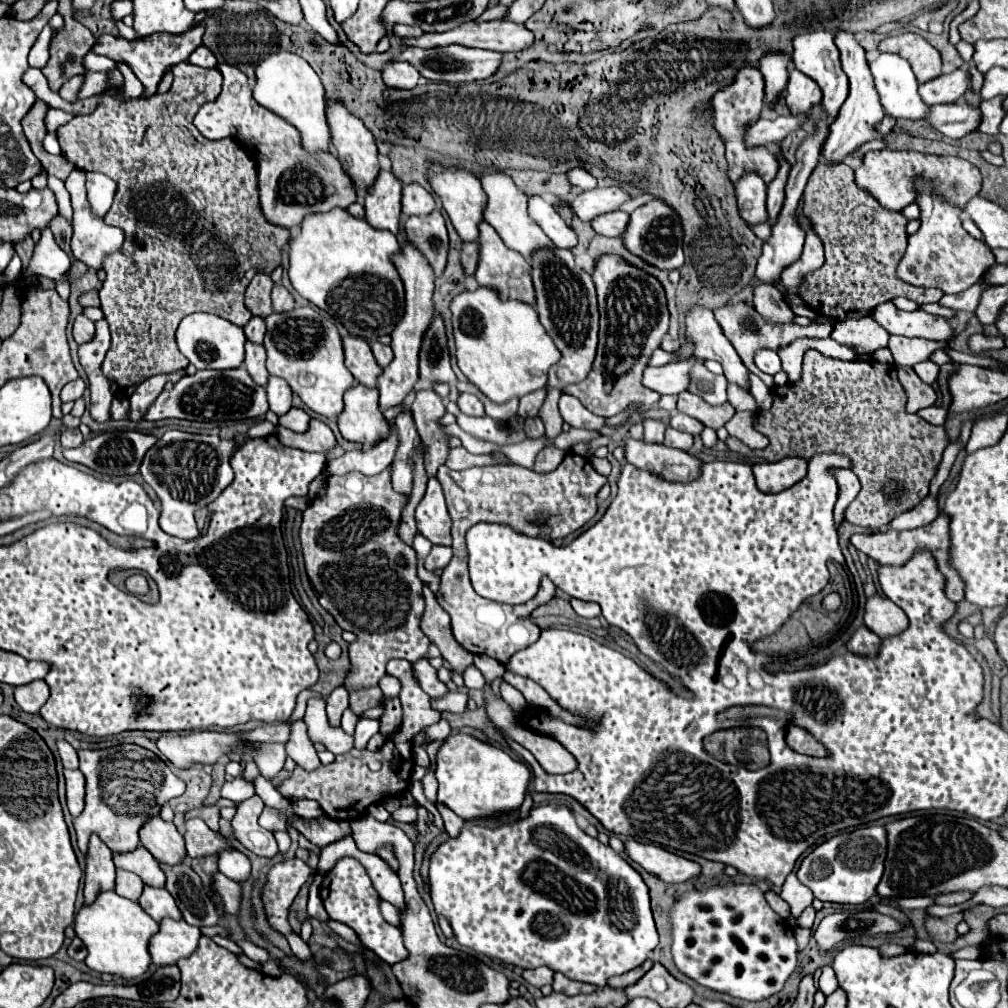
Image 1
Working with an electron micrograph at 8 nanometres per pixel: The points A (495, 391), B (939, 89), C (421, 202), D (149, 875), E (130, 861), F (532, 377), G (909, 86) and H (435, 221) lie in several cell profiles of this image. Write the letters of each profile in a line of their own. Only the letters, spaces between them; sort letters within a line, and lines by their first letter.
A F
B
C
D E
G
H

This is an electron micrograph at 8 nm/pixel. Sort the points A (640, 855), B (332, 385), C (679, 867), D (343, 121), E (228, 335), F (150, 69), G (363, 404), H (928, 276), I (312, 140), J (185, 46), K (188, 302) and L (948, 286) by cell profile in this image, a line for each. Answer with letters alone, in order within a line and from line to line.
A C
B
D
E
F J
G
H L
I
K

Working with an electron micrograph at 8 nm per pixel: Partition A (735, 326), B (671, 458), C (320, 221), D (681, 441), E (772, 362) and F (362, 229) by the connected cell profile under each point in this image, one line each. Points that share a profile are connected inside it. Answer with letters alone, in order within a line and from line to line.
A
B
C F
D
E

